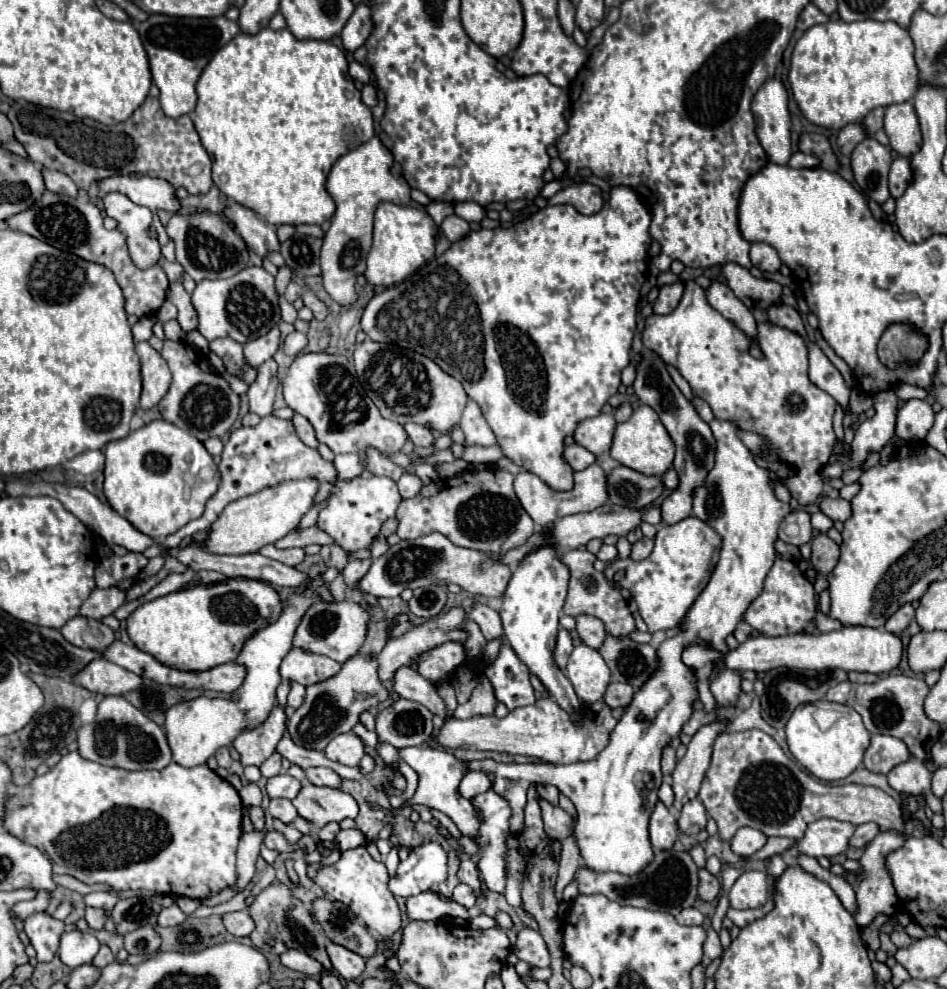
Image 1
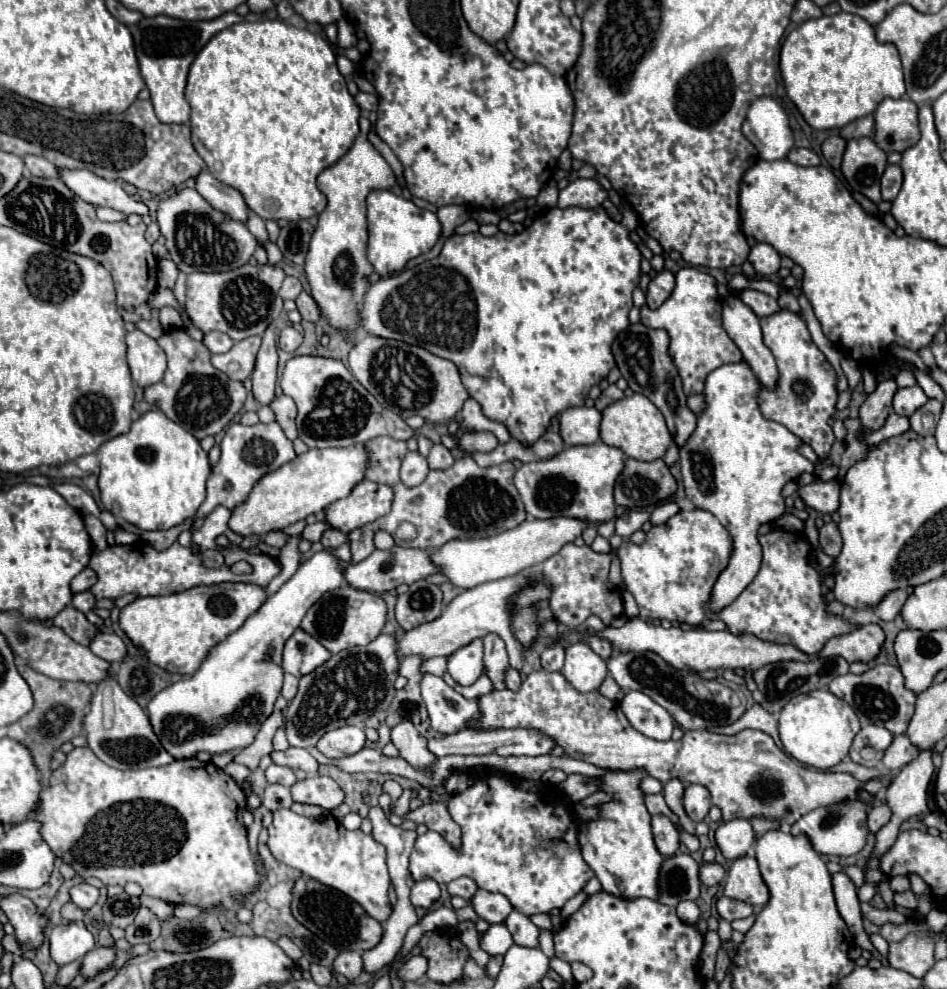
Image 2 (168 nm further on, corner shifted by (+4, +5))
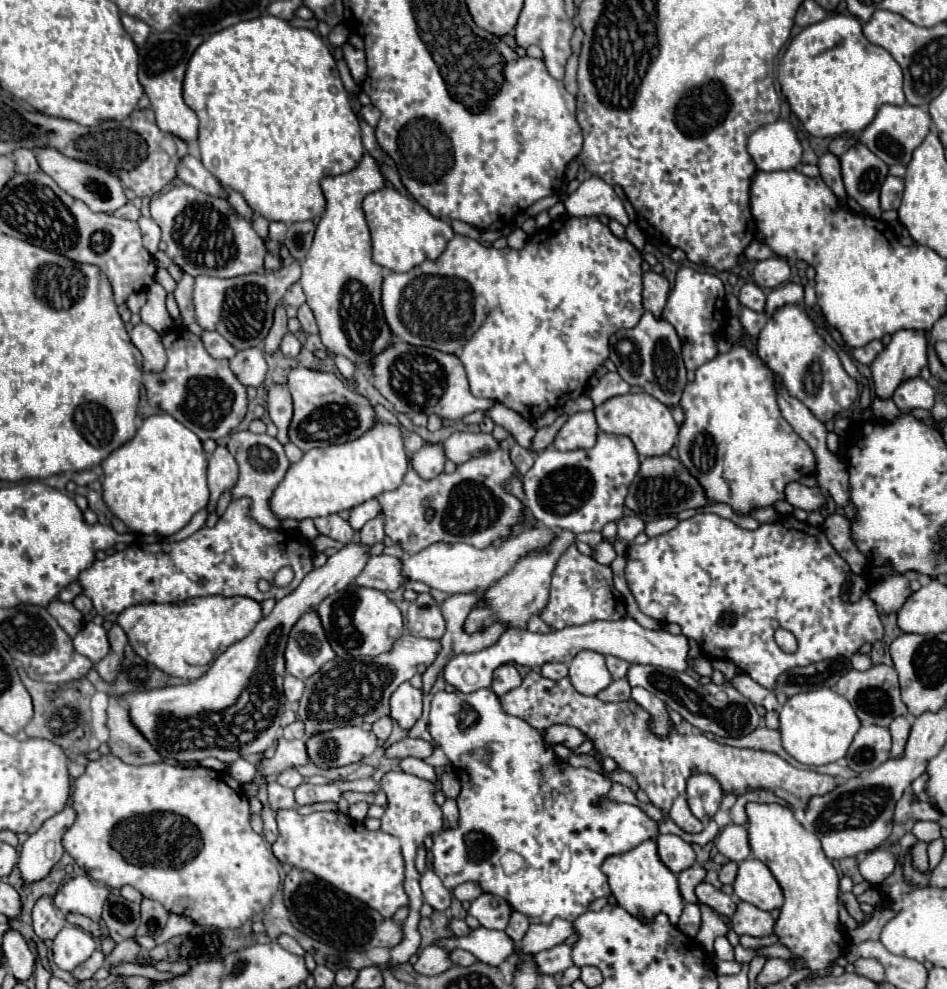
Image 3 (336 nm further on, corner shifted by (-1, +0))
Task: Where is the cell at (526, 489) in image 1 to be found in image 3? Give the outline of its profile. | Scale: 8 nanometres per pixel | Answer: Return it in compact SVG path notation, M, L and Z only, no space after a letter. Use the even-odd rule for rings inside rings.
M597 434L597 442L589 450L561 452L545 448L537 454L533 468L523 476L527 506L535 518L549 528L579 532L601 532L607 522L623 516L627 488L639 472L639 454L627 436Z

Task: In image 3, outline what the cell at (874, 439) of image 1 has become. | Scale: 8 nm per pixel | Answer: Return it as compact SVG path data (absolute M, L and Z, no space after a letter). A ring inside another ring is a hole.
M923 330L895 332L871 364L875 394L891 398L895 386L907 378L915 378L923 366L927 366L927 334Z

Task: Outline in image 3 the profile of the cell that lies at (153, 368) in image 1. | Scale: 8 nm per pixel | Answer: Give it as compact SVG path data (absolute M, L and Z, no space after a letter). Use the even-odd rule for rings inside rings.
M139 322L131 330L129 336L131 336L131 342L143 354L143 368L151 370L151 372L163 370L163 366L167 364L167 356L165 356L165 348L161 344L161 336L145 322Z

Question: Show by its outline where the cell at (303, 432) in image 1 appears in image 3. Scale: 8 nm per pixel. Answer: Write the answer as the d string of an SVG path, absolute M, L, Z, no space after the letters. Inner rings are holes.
M267 384L267 412L273 420L273 424L277 426L277 440L281 444L287 444L287 426L291 422L291 414L293 414L293 402L291 402L291 394L287 390L285 384Z

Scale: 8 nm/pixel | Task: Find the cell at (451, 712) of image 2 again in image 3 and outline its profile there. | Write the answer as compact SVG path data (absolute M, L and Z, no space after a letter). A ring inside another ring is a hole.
M489 688L471 694L437 692L431 700L429 732L435 744L441 746L451 760L461 780L461 792L457 796L459 824L457 828L441 832L431 848L435 858L431 868L449 890L471 880L477 882L483 892L507 900L511 908L525 914L533 924L551 924L553 918L573 922L593 900L611 896L607 876L601 870L605 858L629 852L641 842L659 836L659 824L649 818L645 810L609 800L611 780L607 774L583 766L575 768L569 762L559 760L555 750L543 742L539 730L525 720L503 712L499 696ZM509 850L515 850L525 858L523 868L511 876L503 872L499 862Z

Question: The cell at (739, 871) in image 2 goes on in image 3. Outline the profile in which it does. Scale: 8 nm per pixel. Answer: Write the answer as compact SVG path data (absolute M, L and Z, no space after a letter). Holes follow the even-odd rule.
M747 858L739 864L737 880L733 884L735 896L761 910L775 910L783 906L783 892L767 864L757 858Z

